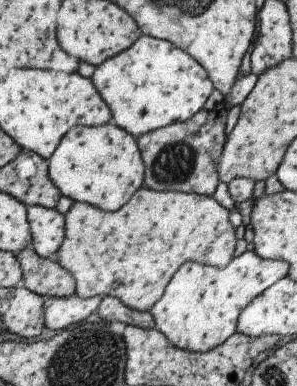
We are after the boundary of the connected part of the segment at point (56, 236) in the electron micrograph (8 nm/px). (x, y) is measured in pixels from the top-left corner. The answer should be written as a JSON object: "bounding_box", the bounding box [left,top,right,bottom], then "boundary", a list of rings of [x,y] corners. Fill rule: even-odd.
{"bounding_box":[27,206,66,258],"boundary":[[[27,206],[31,247],[43,258],[54,258],[66,236],[65,217],[56,208]]]}

